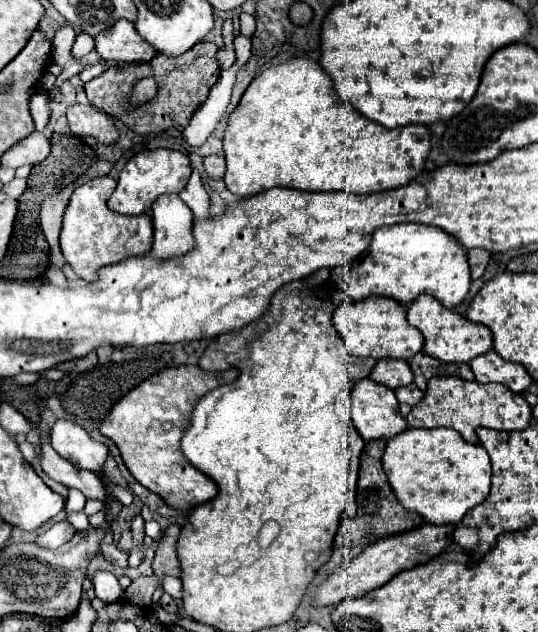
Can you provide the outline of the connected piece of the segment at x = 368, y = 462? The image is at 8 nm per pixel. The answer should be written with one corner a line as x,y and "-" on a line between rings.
367,442
365,450
361,454
361,466
359,466
359,486
357,486
357,516
343,520
341,524
341,540
353,540
359,546
377,542
379,538
385,538
387,534
403,534
403,530
415,530
415,526
423,524
423,518
419,514
411,514
401,508
401,504
395,500
393,490
387,482
387,476
381,468
381,456
385,450
385,442

